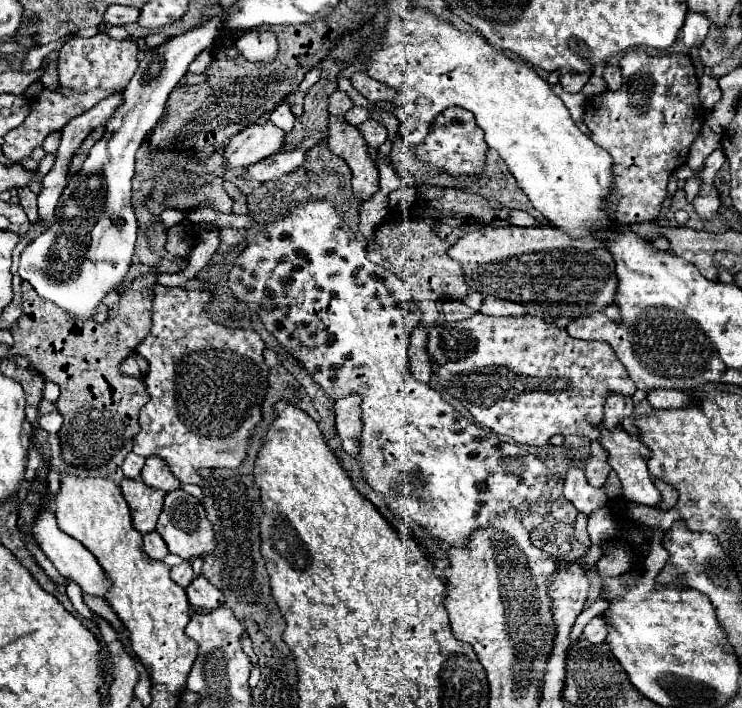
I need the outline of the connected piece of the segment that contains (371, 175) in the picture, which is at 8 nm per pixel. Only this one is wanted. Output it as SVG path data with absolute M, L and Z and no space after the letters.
M336 89L336 91L328 97L328 101L330 101L330 105L328 105L328 113L330 113L330 117L328 117L328 121L330 121L330 123L328 123L328 127L330 127L328 149L330 149L332 153L336 153L338 157L342 157L342 159L348 163L348 167L352 169L352 191L354 191L354 195L356 195L360 201L366 201L366 199L370 199L370 197L380 189L380 187L378 187L378 169L376 169L374 161L372 161L370 155L368 155L368 145L366 145L364 137L360 135L360 131L344 121L344 113L346 113L348 109L352 109L354 103L352 103L352 99L348 97L348 93L344 93L344 91L340 91L340 89Z

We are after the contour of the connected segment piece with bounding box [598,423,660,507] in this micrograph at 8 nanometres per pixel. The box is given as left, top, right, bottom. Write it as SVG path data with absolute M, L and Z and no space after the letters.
M600 423L598 429L600 429L600 439L598 441L608 451L608 463L618 473L618 477L622 481L624 497L632 503L642 503L642 505L656 507L660 503L660 491L656 489L652 477L646 471L646 461L650 459L650 449L640 441L638 435L630 435L622 425L618 425L618 429L606 429L606 425Z

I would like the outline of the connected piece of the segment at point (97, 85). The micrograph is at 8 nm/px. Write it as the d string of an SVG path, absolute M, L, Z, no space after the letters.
M98 33L90 39L70 39L62 49L60 49L60 59L58 59L58 91L44 89L38 97L30 101L30 113L26 115L24 123L20 123L16 129L12 129L4 137L2 151L4 155L12 161L18 163L26 157L30 157L32 149L42 145L42 141L54 133L62 131L64 125L92 109L98 101L120 93L132 75L138 69L138 47L134 41L116 41L108 37L106 33Z

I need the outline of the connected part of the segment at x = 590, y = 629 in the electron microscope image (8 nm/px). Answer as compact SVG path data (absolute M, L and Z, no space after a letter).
M598 615L594 617L582 631L582 637L588 639L590 643L598 645L598 643L604 643L606 641L606 621L604 621L604 615Z

